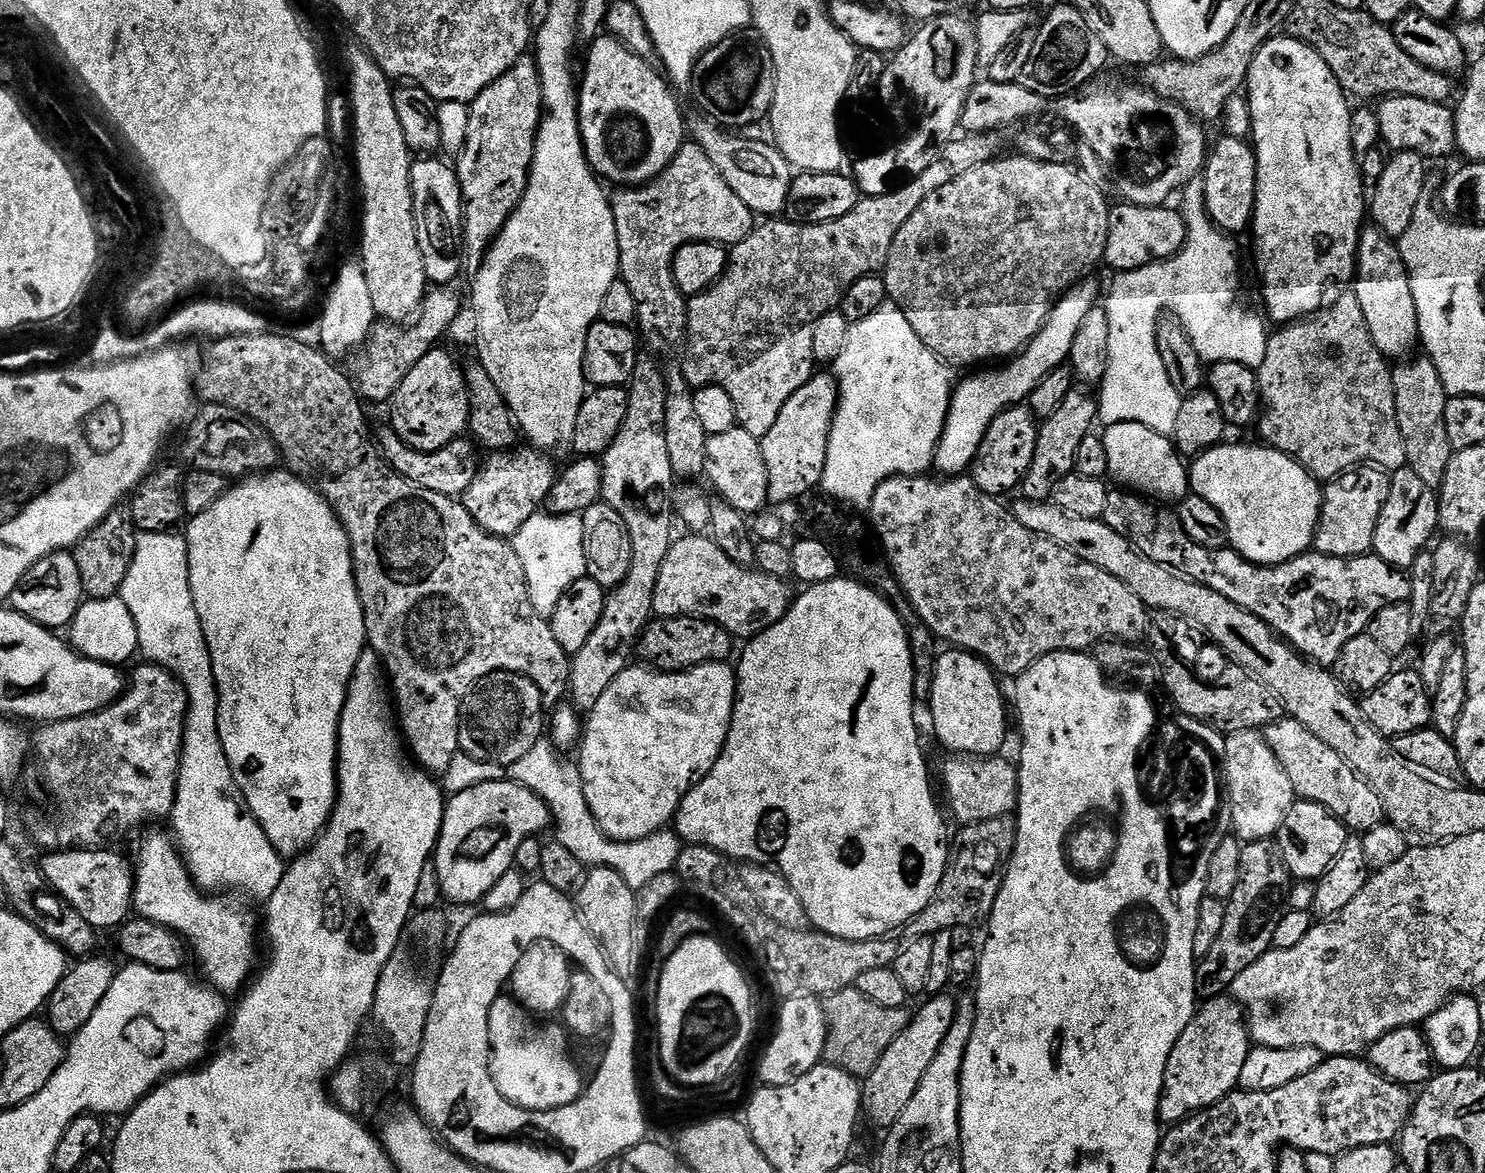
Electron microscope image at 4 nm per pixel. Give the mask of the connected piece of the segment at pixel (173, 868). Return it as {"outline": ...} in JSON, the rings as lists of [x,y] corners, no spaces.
{"outline":[[[148,832],[140,849],[136,852],[134,864],[134,887],[132,899],[134,908],[143,919],[158,922],[178,935],[188,945],[194,960],[200,963],[200,972],[203,979],[217,993],[239,993],[249,983],[252,972],[252,959],[256,956],[256,924],[252,921],[252,912],[240,900],[235,900],[232,894],[205,894],[196,887],[196,881],[188,873],[183,855],[174,843],[171,835],[163,836],[160,832]]]}

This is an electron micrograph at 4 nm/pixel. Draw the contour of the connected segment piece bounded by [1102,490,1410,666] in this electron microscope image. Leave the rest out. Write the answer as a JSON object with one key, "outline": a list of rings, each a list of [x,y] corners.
{"outline":[[[1128,490],[1109,491],[1102,519],[1110,526],[1110,530],[1118,530],[1122,538],[1126,538],[1138,551],[1146,554],[1150,562],[1164,564],[1173,572],[1230,598],[1230,602],[1262,618],[1262,622],[1269,624],[1273,632],[1291,644],[1301,656],[1320,666],[1335,665],[1342,646],[1346,646],[1350,638],[1365,635],[1368,623],[1372,621],[1374,614],[1378,614],[1378,610],[1386,610],[1386,606],[1395,604],[1407,604],[1410,599],[1410,582],[1407,575],[1401,569],[1390,567],[1381,556],[1375,554],[1338,558],[1324,556],[1321,552],[1312,550],[1305,555],[1295,556],[1284,564],[1257,566],[1250,563],[1246,557],[1239,556],[1231,546],[1198,546],[1192,541],[1190,534],[1182,530],[1179,515],[1171,507],[1161,506]]]}

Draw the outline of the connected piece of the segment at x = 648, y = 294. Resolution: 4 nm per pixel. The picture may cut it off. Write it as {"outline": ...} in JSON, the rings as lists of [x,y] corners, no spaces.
{"outline":[[[694,142],[680,145],[678,154],[672,160],[672,165],[661,176],[651,180],[648,184],[639,186],[624,186],[619,189],[617,196],[611,197],[614,210],[615,226],[618,230],[618,250],[620,251],[619,279],[630,286],[636,299],[636,324],[639,331],[652,340],[681,339],[682,324],[676,320],[668,320],[668,286],[670,290],[670,269],[675,255],[682,246],[694,242],[710,242],[731,246],[742,242],[752,232],[754,227],[754,213],[748,209],[746,202],[730,190],[726,178],[722,178],[720,171],[710,162],[706,150]]]}

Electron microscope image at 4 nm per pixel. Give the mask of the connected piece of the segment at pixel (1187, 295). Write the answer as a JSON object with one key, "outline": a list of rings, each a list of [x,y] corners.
{"outline":[[[1207,214],[1201,215],[1200,236],[1189,235],[1188,241],[1176,255],[1133,272],[1121,272],[1115,277],[1116,281],[1106,288],[1108,301],[1103,301],[1102,307],[1110,322],[1110,358],[1106,374],[1098,385],[1098,420],[1101,425],[1134,422],[1171,437],[1174,393],[1170,378],[1166,378],[1166,366],[1158,354],[1156,341],[1156,328],[1165,313],[1171,314],[1184,327],[1201,360],[1238,362],[1253,370],[1259,370],[1262,366],[1270,332],[1264,329],[1266,320],[1263,315],[1255,316],[1240,305],[1240,280],[1236,277],[1236,248],[1232,240],[1233,237],[1221,232]]]}

